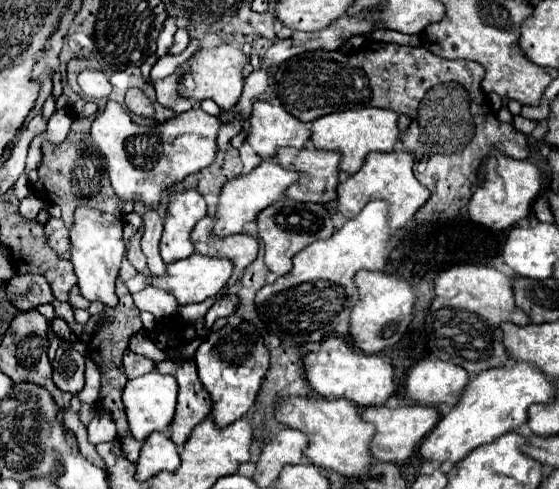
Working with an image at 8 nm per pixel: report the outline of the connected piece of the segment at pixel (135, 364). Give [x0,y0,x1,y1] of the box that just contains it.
[122,348,156,378]

